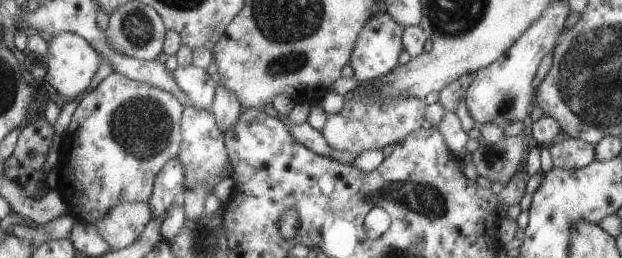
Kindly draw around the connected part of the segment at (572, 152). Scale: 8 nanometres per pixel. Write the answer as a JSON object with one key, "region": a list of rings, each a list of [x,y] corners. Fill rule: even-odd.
{"region":[[[565,136],[563,140],[549,143],[546,147],[550,154],[552,166],[560,169],[577,170],[594,160],[594,145],[581,139]]]}

